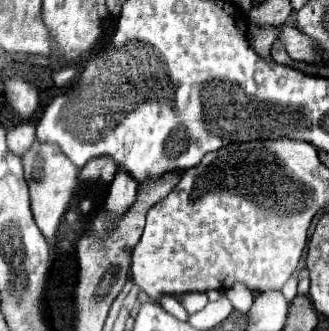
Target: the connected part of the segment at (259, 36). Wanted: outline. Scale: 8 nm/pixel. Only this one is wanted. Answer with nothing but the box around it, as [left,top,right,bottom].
[248,25,277,58]

